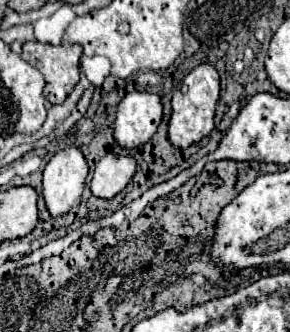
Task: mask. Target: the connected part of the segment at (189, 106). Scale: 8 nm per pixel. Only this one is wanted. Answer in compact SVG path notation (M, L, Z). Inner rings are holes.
M199 64L197 68L193 68L185 76L183 84L187 86L187 92L175 92L173 112L169 120L169 142L177 148L187 148L213 130L213 116L220 95L220 76L211 64Z

